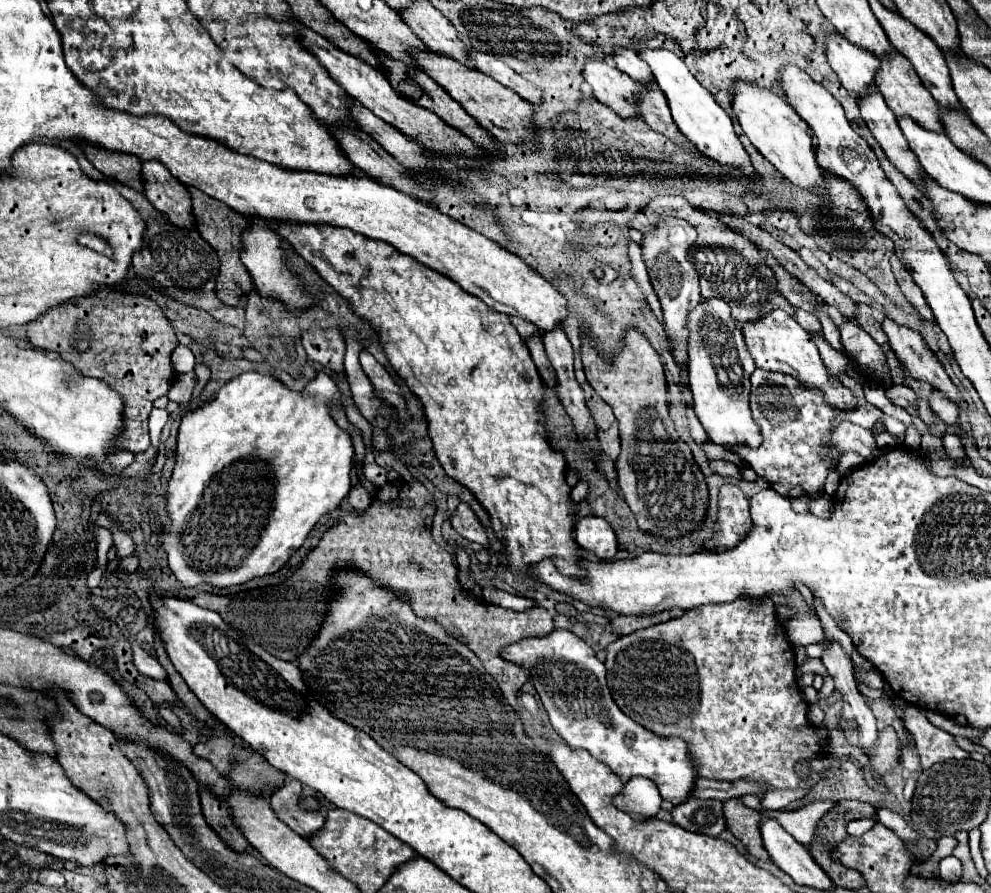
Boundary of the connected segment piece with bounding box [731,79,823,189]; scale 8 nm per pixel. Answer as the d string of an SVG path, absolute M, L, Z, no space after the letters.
M735 79L733 81L733 99L731 109L741 123L741 129L749 137L749 141L757 147L757 151L775 165L775 169L789 179L791 183L809 189L819 187L823 183L821 167L815 161L815 135L811 127L801 121L801 117L773 91L755 85L753 81Z

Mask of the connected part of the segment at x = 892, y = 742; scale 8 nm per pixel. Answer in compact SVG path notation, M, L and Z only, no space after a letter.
M885 727L879 733L879 739L871 753L871 765L879 775L883 775L891 767L895 767L897 761L899 761L899 737L893 727Z

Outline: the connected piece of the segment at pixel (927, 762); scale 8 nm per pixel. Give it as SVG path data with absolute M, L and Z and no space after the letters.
M907 707L905 711L897 711L897 715L905 721L905 727L915 737L915 745L921 757L921 769L929 769L933 763L939 763L939 761L969 757L967 751L955 745L953 737L947 731L927 721L925 709Z

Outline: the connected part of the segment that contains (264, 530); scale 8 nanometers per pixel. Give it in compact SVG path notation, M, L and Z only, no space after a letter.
M245 371L239 377L227 381L215 395L213 401L203 405L197 411L187 413L181 419L179 435L177 435L177 451L175 451L175 469L167 485L167 507L171 517L171 529L167 535L161 535L161 545L167 551L169 557L169 569L173 575L185 585L185 587L199 587L201 583L213 583L215 587L231 587L245 581L251 581L253 577L261 577L267 573L279 571L287 559L303 545L309 531L315 527L315 523L329 511L337 509L343 497L351 491L351 469L353 469L353 435L349 431L343 431L335 419L331 417L333 409L343 409L341 405L341 391L337 381L317 371L315 379L307 381L303 391L289 389L283 381L279 381L275 375L263 375L257 371Z

